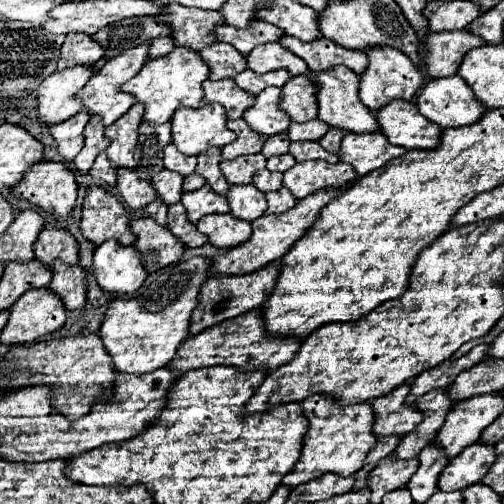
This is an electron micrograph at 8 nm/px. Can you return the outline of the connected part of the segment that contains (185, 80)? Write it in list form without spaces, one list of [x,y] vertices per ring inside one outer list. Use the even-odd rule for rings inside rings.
[[[174,48],[162,58],[148,60],[142,70],[130,78],[122,90],[132,94],[144,106],[144,122],[162,124],[168,122],[176,108],[198,108],[202,102],[202,82],[208,78],[208,66],[190,48]]]

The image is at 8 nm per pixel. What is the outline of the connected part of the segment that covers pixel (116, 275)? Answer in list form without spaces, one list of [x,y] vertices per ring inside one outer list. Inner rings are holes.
[[[108,240],[94,250],[94,276],[108,294],[132,294],[146,280],[148,272],[134,246],[122,246]]]

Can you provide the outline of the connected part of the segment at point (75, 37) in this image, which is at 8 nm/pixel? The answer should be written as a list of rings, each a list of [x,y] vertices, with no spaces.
[[[68,34],[62,48],[60,48],[60,60],[58,70],[72,68],[76,64],[80,66],[92,66],[104,56],[104,50],[98,42],[94,42],[86,34]]]

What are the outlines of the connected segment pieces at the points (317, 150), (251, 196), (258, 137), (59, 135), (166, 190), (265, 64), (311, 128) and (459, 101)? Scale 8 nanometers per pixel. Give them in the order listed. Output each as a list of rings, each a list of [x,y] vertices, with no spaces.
[[[292,142],[290,144],[290,154],[296,158],[296,162],[316,160],[316,158],[322,158],[330,164],[338,162],[338,156],[326,152],[322,146],[318,146],[318,142]]]
[[[236,184],[230,186],[226,200],[230,204],[230,212],[240,220],[256,220],[266,212],[264,194],[254,184]]]
[[[244,118],[238,120],[228,120],[228,128],[234,130],[238,134],[238,138],[222,148],[222,158],[224,160],[232,160],[236,156],[242,154],[256,154],[260,152],[266,136],[264,134],[256,134],[254,130],[250,130],[250,126],[244,122]]]
[[[86,110],[78,112],[76,116],[68,118],[62,124],[50,126],[50,134],[58,144],[58,152],[62,154],[62,158],[66,162],[72,162],[76,158],[76,154],[82,150],[82,142],[84,142],[84,126],[90,120],[90,114]]]
[[[162,170],[152,178],[152,186],[154,186],[158,198],[166,206],[180,202],[180,196],[182,196],[182,176],[180,174],[170,172],[170,170]]]
[[[268,42],[268,44],[256,46],[256,50],[252,50],[246,56],[246,64],[250,70],[254,70],[258,74],[286,68],[292,76],[296,76],[296,74],[304,74],[308,70],[306,62],[302,62],[302,58],[298,58],[290,50],[282,48],[278,42]]]
[[[314,118],[314,120],[308,120],[304,124],[298,124],[298,122],[290,122],[290,128],[288,128],[288,136],[290,140],[318,140],[322,138],[326,132],[328,132],[328,124]]]
[[[458,74],[436,78],[422,86],[416,96],[416,106],[424,118],[440,128],[474,124],[486,110]]]

